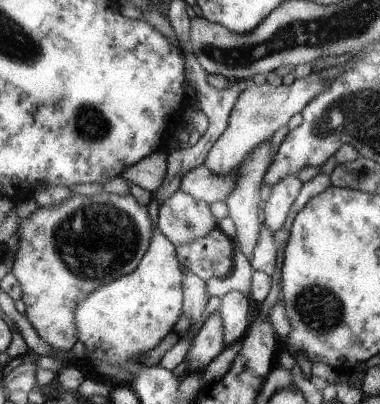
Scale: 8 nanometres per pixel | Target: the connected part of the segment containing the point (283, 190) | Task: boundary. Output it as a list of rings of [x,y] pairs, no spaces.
[[[287,175],[271,186],[271,194],[264,206],[266,218],[263,223],[270,231],[273,232],[283,227],[303,183],[298,176]]]

